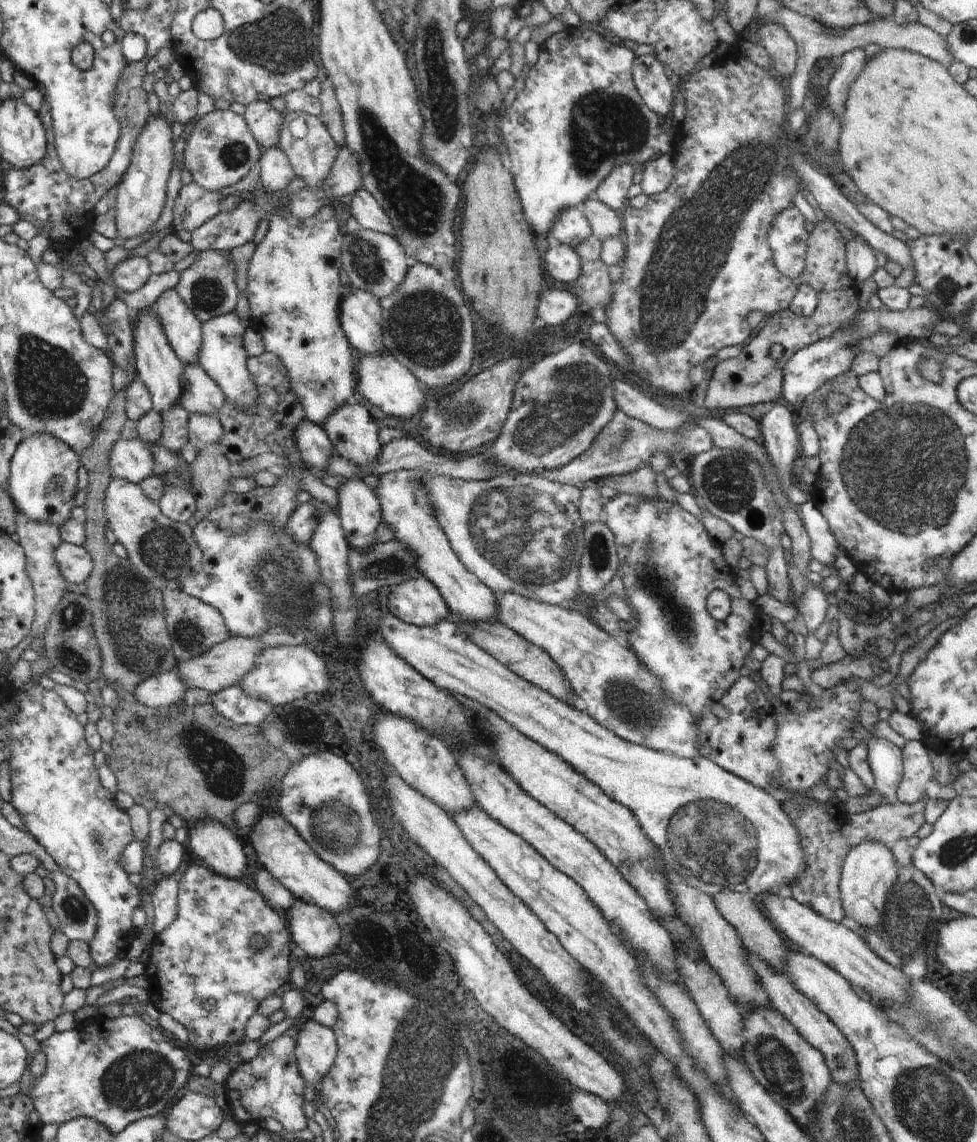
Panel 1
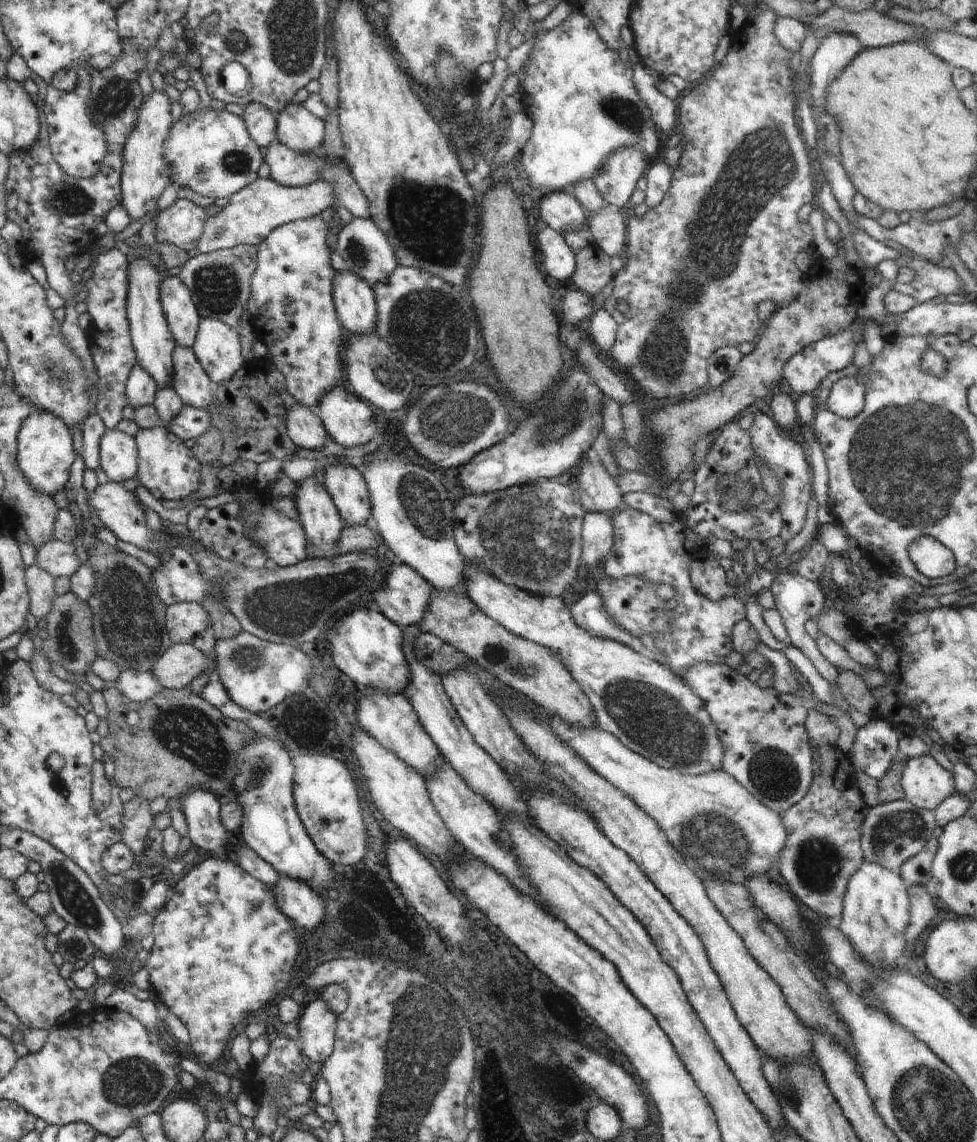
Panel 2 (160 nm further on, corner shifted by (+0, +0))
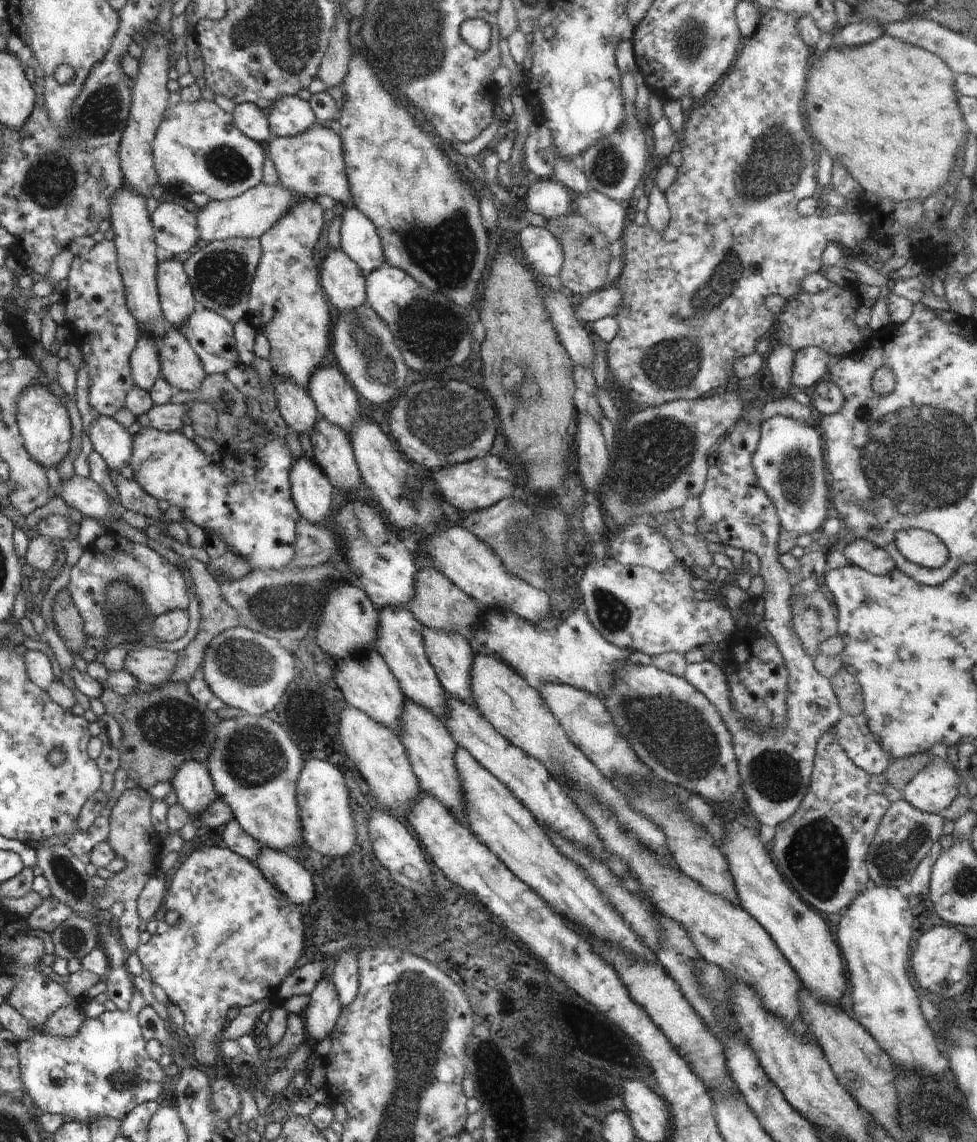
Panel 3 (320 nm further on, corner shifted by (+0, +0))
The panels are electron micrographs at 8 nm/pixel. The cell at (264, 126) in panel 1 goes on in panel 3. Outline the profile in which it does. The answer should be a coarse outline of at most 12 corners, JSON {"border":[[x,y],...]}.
{"border":[[240,104],[234,126],[261,144],[274,136],[267,111]]}

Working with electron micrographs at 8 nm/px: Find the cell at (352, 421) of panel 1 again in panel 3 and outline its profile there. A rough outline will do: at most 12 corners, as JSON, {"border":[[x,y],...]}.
{"border":[[336,367],[312,372],[307,394],[324,420],[350,434],[357,392]]}

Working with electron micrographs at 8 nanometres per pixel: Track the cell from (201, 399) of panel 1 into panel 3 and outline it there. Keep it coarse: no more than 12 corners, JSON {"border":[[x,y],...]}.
{"border":[[170,327],[156,344],[161,377],[199,390],[207,374],[187,339]]}

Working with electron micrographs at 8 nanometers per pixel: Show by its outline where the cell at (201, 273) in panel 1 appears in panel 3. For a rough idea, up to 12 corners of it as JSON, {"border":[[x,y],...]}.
{"border":[[256,238],[202,246],[183,263],[198,306],[245,318]]}

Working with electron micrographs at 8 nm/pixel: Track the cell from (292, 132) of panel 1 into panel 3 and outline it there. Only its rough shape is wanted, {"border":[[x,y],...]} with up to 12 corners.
{"border":[[282,96],[267,110],[274,136],[296,136],[316,124],[309,104]]}

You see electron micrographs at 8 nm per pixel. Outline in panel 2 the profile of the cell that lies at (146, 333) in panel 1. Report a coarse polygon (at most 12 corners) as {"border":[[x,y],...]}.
{"border":[[128,254],[126,311],[136,362],[158,388],[174,382],[177,344],[161,275]]}

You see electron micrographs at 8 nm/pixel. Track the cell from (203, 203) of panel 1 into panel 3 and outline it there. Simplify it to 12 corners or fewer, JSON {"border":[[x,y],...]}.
{"border":[[161,203],[155,244],[177,256],[200,239],[192,213]]}

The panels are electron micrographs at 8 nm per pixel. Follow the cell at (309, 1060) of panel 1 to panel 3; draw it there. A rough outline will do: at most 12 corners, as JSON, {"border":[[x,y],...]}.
{"border":[[329,973],[302,1012],[314,1046],[332,1034],[344,1007]]}

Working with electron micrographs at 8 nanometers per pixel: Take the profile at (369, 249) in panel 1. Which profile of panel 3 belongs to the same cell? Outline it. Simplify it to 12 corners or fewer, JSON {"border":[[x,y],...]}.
{"border":[[352,204],[340,247],[363,271],[385,263],[376,226]]}

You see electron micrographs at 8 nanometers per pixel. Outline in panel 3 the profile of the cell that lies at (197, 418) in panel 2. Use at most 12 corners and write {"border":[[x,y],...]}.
{"border":[[188,404],[154,405],[136,418],[141,427],[180,432]]}

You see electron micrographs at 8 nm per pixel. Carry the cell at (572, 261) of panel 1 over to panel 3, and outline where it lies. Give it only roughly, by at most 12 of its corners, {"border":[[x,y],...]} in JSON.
{"border":[[544,227],[518,232],[523,260],[556,282],[560,242]]}

